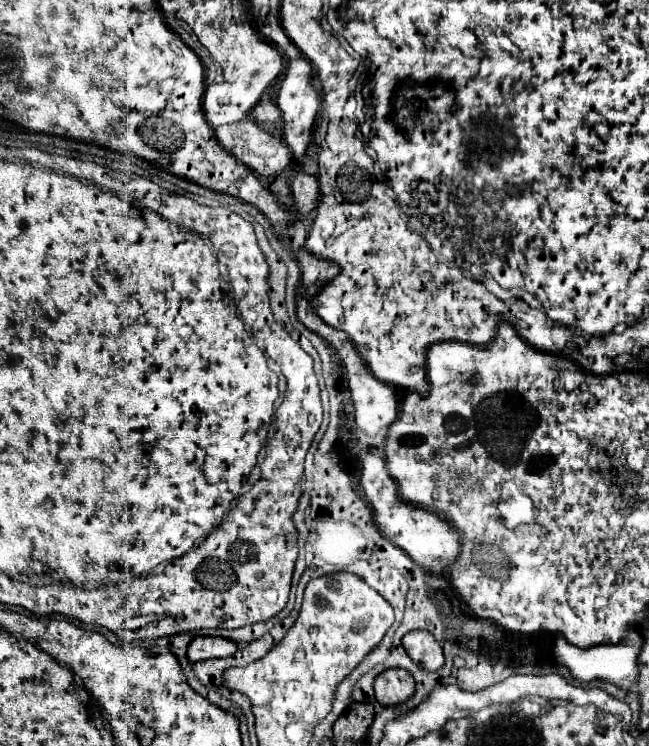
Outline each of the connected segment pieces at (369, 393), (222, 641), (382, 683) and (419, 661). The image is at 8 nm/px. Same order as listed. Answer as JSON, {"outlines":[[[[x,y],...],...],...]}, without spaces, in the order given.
{"outlines":[[[[306,326],[306,328],[312,328],[312,332],[316,332],[318,336],[322,336],[324,340],[328,340],[332,344],[332,348],[338,350],[342,362],[344,362],[344,368],[346,368],[346,374],[348,374],[348,384],[350,384],[350,392],[352,392],[352,402],[354,402],[354,416],[356,416],[356,426],[366,432],[368,436],[376,436],[382,428],[388,428],[396,416],[398,416],[398,400],[396,400],[396,392],[394,392],[394,386],[392,384],[386,384],[386,382],[380,382],[372,376],[372,372],[368,370],[368,366],[364,364],[364,360],[358,356],[354,344],[350,342],[348,334],[336,330],[336,328],[330,328],[330,326]]],[[[196,636],[188,646],[188,660],[194,664],[200,660],[208,660],[208,658],[224,658],[224,656],[234,654],[236,648],[238,646],[226,638]]],[[[400,668],[382,672],[374,682],[376,700],[382,706],[398,706],[414,694],[414,678]]],[[[422,630],[408,632],[402,638],[402,646],[406,648],[412,662],[416,662],[416,666],[420,666],[428,672],[436,672],[444,664],[442,646],[434,640],[434,636],[430,632],[422,632]]]]}

